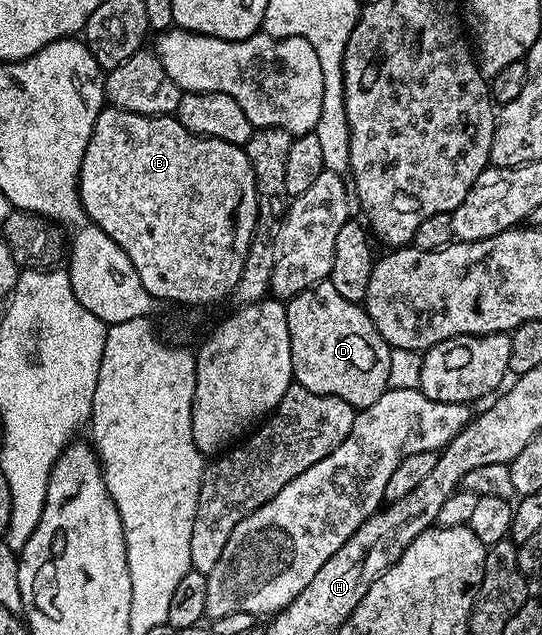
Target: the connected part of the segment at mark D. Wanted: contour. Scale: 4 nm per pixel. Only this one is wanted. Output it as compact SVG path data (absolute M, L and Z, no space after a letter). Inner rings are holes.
M319 281L314 287L310 287L306 291L302 291L298 296L291 298L287 302L288 306L288 326L290 327L290 355L292 356L292 376L295 384L306 387L306 391L314 391L318 395L334 395L338 399L342 399L346 403L350 403L353 409L359 411L370 407L370 403L378 403L378 399L390 388L388 384L388 376L390 375L390 355L392 349L387 341L382 339L382 335L374 327L374 323L369 319L368 314L357 302L350 299L342 299L342 295L338 295L338 291L334 291L334 287L330 282Z

